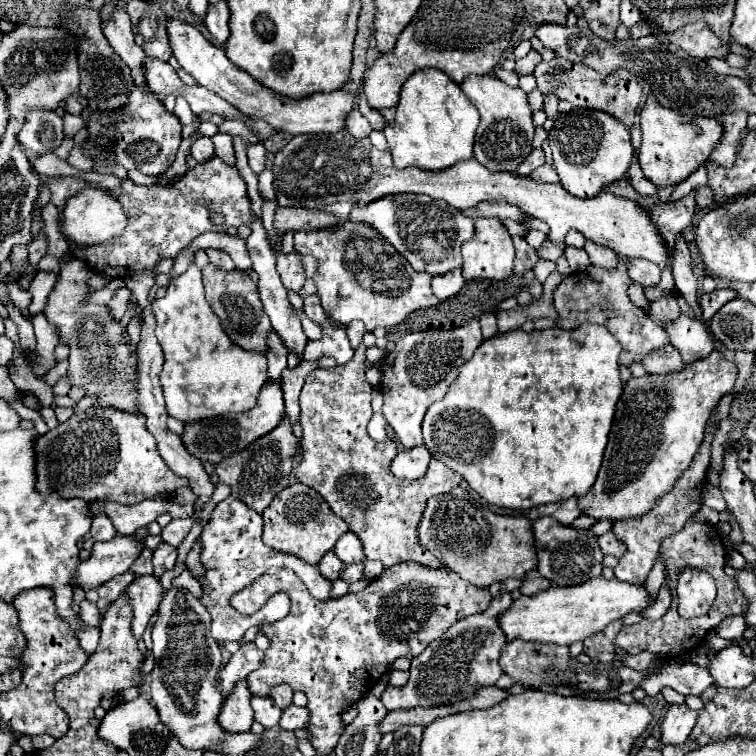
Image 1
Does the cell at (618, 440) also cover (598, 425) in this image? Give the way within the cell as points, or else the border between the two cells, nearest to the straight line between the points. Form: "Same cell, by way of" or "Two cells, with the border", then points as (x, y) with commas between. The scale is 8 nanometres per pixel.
Two cells, with the border (579, 497), (587, 495), (596, 481), (605, 454), (608, 436), (616, 411), (616, 404), (619, 402), (624, 385)

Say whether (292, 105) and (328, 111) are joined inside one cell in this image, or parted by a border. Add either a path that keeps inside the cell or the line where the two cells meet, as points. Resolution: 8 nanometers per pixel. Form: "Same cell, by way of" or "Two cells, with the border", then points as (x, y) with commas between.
Same cell, by way of (310, 114)

